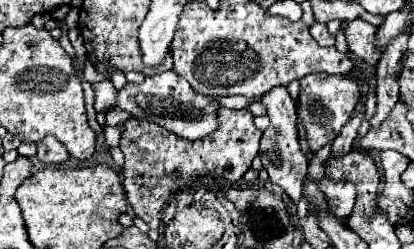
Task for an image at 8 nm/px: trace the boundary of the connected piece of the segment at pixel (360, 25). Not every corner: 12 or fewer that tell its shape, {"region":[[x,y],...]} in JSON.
{"region":[[347,21],[345,35],[359,59],[377,67],[381,53],[375,47],[377,27]]}

